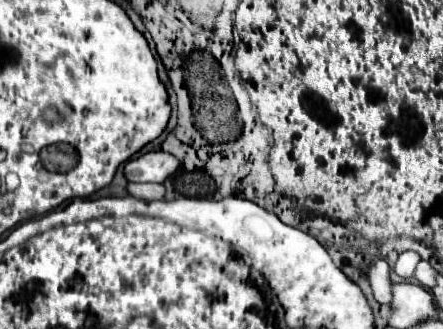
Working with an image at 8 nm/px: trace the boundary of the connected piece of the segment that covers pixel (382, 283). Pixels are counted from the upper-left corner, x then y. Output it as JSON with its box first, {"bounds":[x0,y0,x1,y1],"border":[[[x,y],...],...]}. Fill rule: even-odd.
{"bounds":[366,259,392,305],"border":[[[372,259],[372,263],[366,267],[366,279],[372,287],[372,293],[374,293],[374,299],[382,305],[390,303],[392,299],[392,293],[390,293],[390,267],[384,259]]]}

